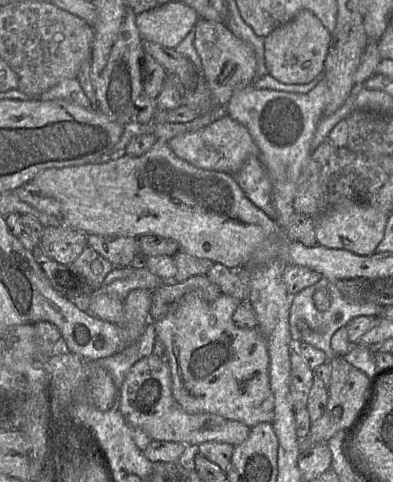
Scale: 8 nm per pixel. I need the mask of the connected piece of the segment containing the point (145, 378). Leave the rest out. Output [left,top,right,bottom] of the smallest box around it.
[119,354,251,447]

